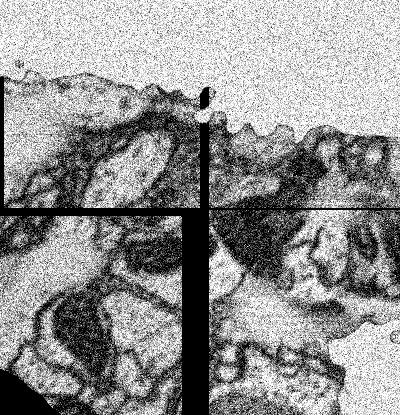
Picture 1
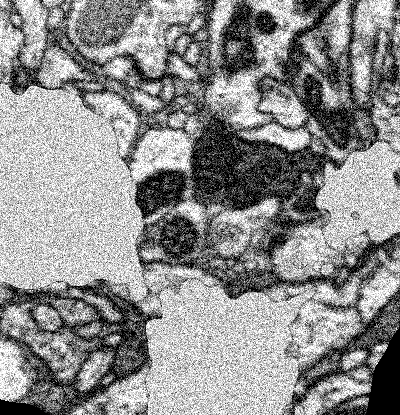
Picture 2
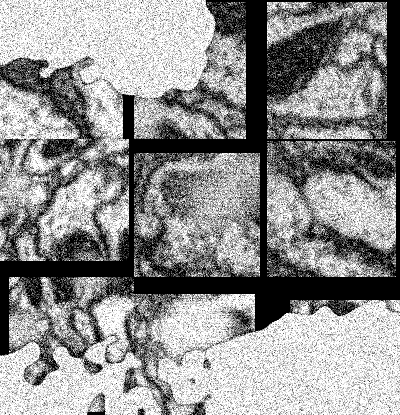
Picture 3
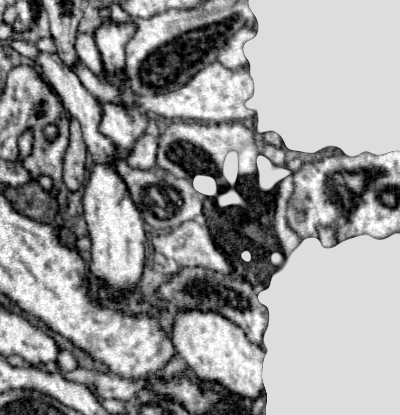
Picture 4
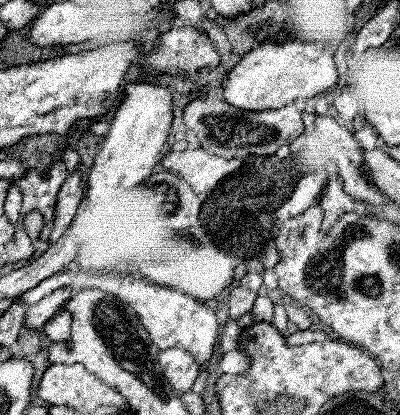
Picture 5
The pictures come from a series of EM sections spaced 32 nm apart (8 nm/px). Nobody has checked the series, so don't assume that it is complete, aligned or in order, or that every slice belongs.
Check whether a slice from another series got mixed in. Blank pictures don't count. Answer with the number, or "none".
none

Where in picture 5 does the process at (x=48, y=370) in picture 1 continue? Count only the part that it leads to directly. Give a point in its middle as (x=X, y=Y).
(x=69, y=386)

